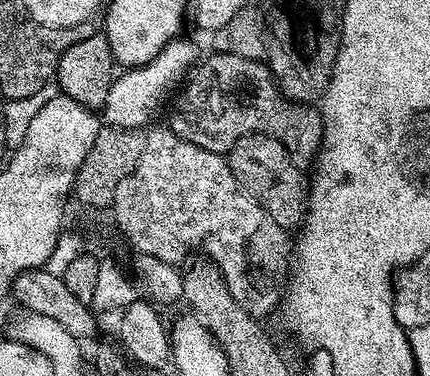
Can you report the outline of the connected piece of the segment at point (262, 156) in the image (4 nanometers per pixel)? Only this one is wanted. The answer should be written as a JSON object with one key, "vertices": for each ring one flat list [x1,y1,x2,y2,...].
{"vertices":[[243,135,228,150,226,158,234,177,240,182,242,190,256,200,256,204,274,220,277,227,296,229,303,224,308,207,306,179,305,176,304,179,300,176,301,168,292,160,290,153,282,145,282,141,278,141,272,135]]}

